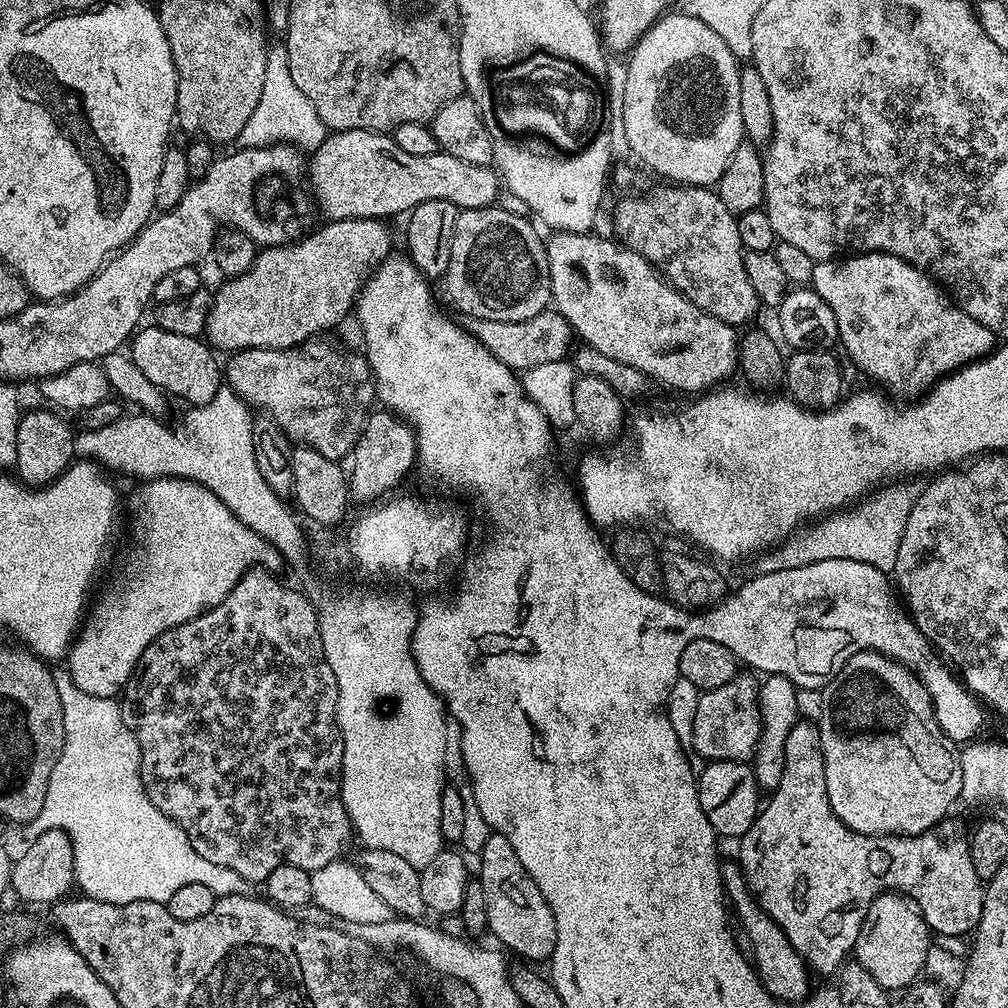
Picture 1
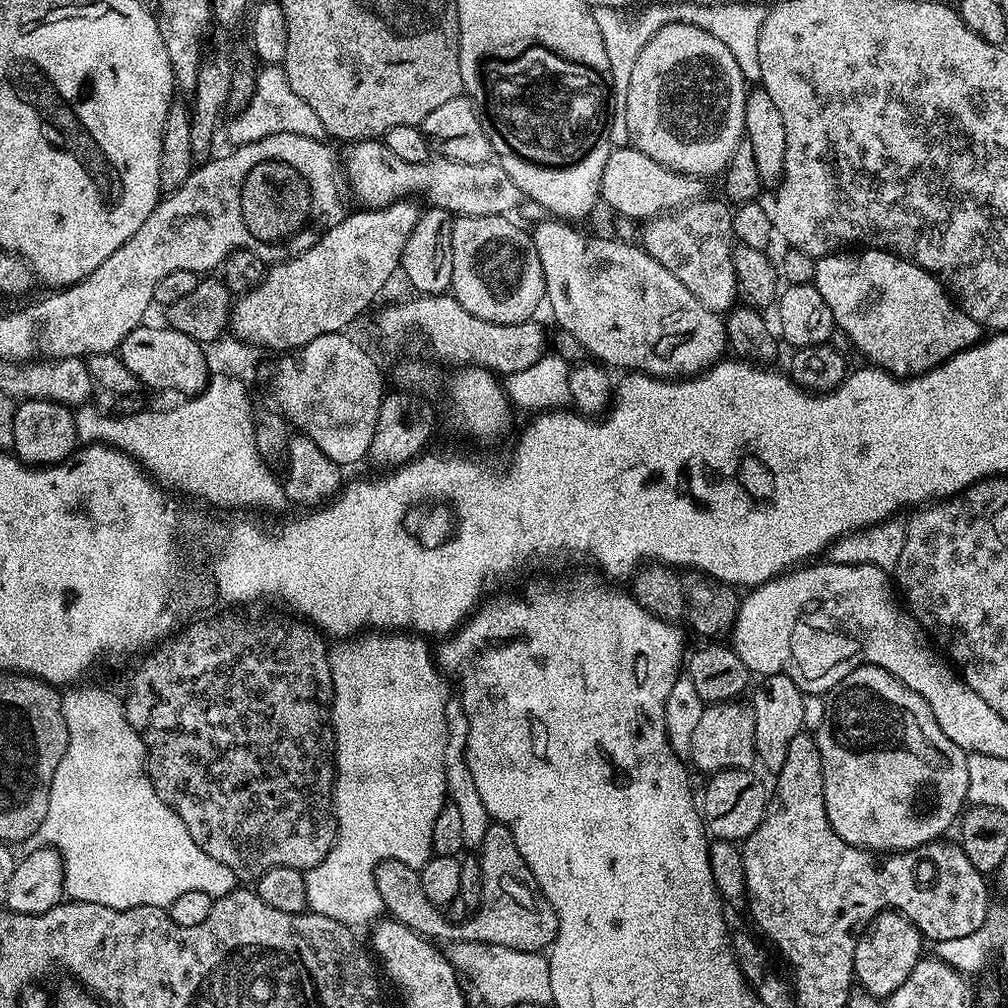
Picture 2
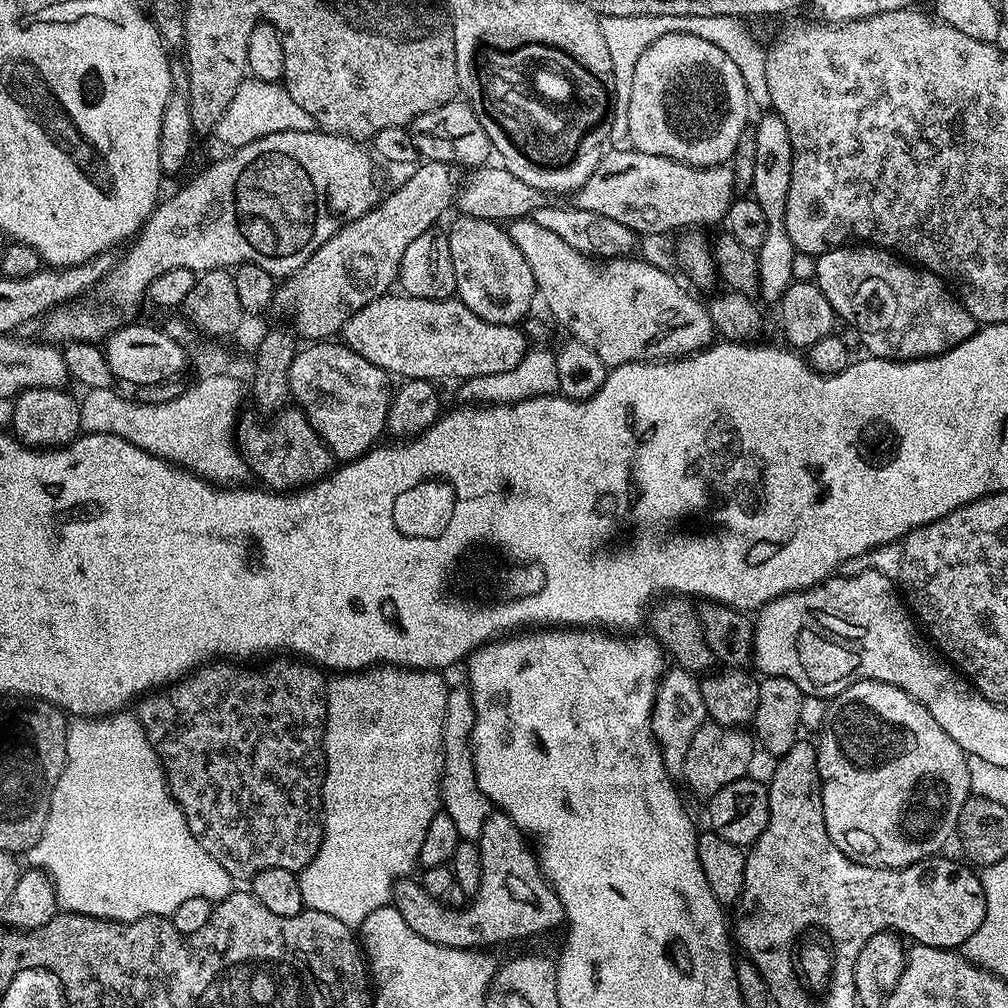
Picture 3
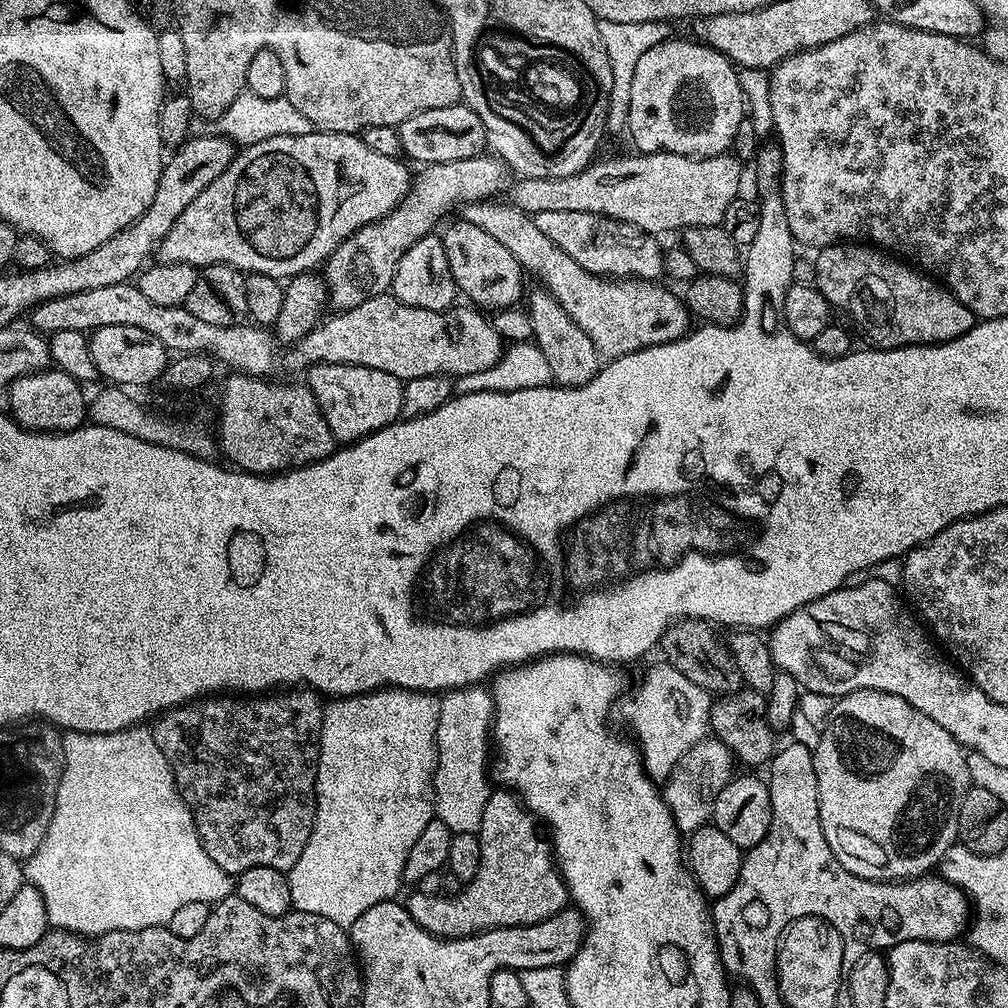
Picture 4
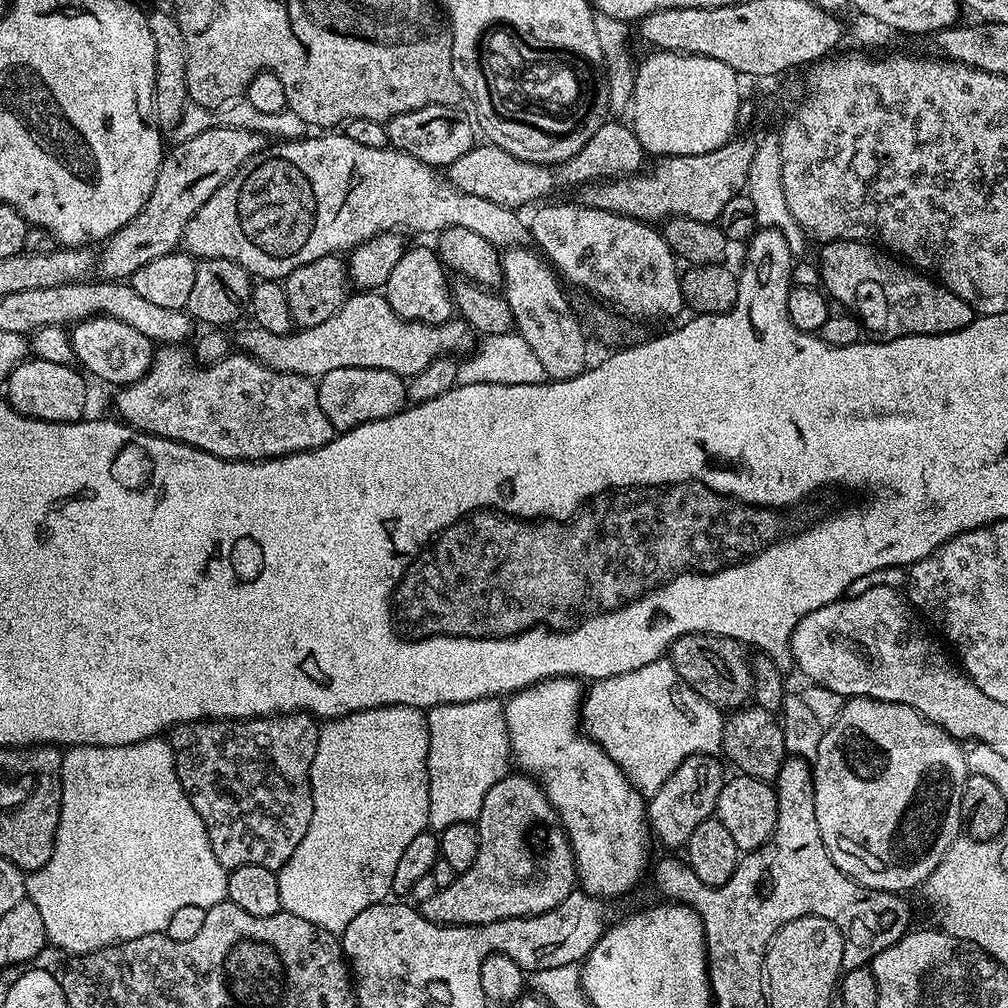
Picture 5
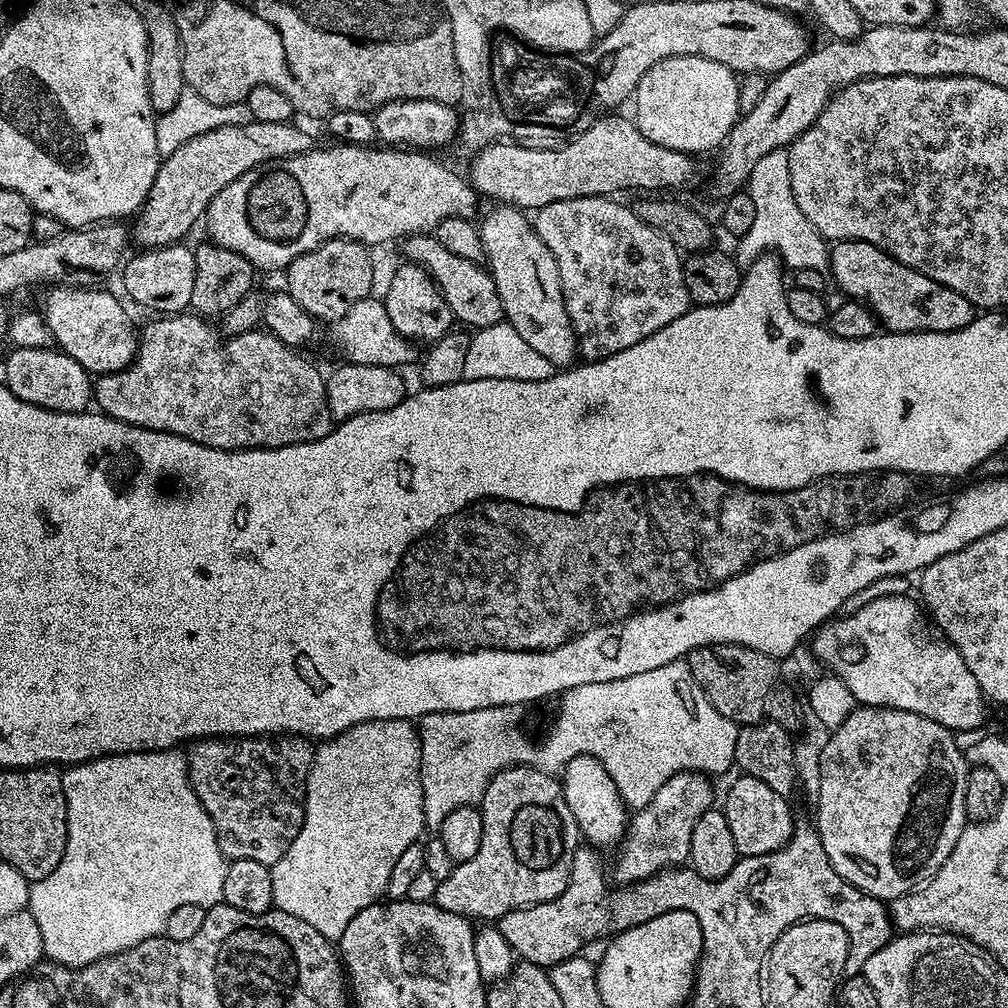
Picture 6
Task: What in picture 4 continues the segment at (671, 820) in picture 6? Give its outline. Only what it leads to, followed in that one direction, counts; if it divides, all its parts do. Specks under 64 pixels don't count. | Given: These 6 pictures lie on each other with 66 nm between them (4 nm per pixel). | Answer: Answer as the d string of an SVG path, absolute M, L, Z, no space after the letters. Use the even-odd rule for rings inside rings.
M715 738L699 740L690 746L690 750L686 750L686 754L682 754L662 788L666 806L681 833L693 832L711 821L718 794L722 794L725 786L734 779L732 764L734 765L734 757L731 750Z

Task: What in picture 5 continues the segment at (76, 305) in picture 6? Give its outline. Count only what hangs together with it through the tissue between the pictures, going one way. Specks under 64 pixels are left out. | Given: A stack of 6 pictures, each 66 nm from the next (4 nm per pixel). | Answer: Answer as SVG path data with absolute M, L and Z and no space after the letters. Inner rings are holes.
M91 316L89 320L81 320L79 324L71 329L70 339L75 363L89 377L97 376L98 379L105 380L108 384L123 386L138 382L138 378L146 375L148 367L152 364L154 344L146 338L146 334L138 334L138 330L132 329L131 326L126 326L126 322L118 322L109 316Z

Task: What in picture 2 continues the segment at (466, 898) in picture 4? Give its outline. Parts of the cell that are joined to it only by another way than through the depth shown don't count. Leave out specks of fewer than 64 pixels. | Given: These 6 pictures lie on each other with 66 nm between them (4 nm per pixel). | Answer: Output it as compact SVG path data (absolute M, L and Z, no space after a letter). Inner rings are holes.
M489 823L486 838L482 838L478 849L478 859L482 870L480 904L461 924L452 925L444 920L443 911L426 898L419 871L398 861L381 862L375 868L376 886L381 892L384 912L431 942L475 940L518 951L543 953L556 938L556 911L540 893L534 874L530 874L530 866L526 866L522 854L518 854L518 846L514 846L514 838L506 826Z

